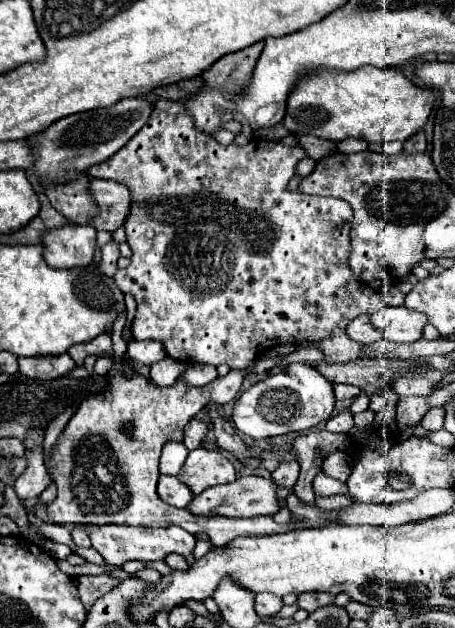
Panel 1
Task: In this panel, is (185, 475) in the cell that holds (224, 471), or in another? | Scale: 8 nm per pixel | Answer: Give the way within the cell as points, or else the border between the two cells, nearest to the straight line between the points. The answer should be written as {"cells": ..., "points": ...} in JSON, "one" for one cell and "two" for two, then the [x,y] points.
{"cells":"one","points":[[208,473],[199,471],[187,473]]}

